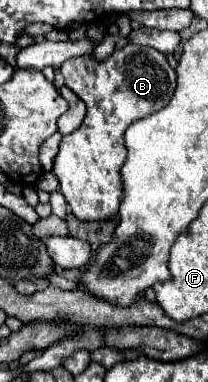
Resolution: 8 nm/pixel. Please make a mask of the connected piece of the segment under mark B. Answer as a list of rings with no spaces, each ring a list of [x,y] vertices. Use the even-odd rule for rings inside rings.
[[[131,43],[115,51],[103,63],[97,63],[91,57],[69,59],[65,85],[85,101],[87,115],[77,131],[61,139],[53,173],[57,175],[59,189],[77,219],[105,221],[117,215],[123,195],[119,175],[127,155],[123,133],[133,121],[161,111],[171,101],[175,69],[167,63],[163,53]]]

